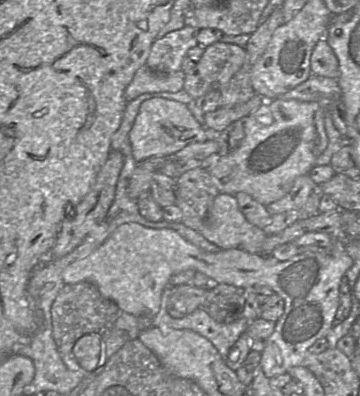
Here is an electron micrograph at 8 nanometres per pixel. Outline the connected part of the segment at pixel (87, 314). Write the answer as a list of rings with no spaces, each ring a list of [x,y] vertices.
[[[87,281],[65,284],[52,304],[51,317],[53,338],[58,352],[72,371],[80,368],[73,356],[72,349],[81,336],[90,333],[101,336],[107,363],[108,359],[126,342],[138,339],[139,333],[151,326],[150,318],[139,318],[122,311],[116,303],[105,298],[95,284]]]

